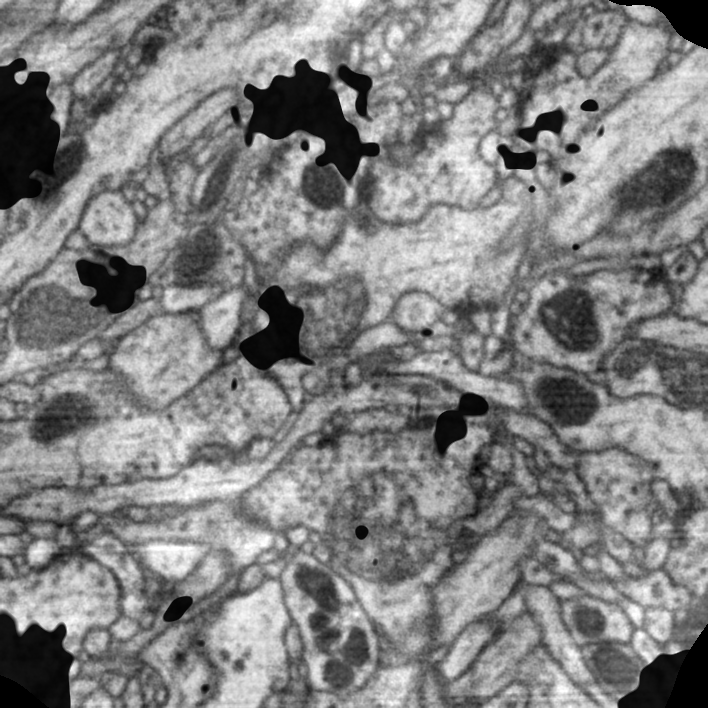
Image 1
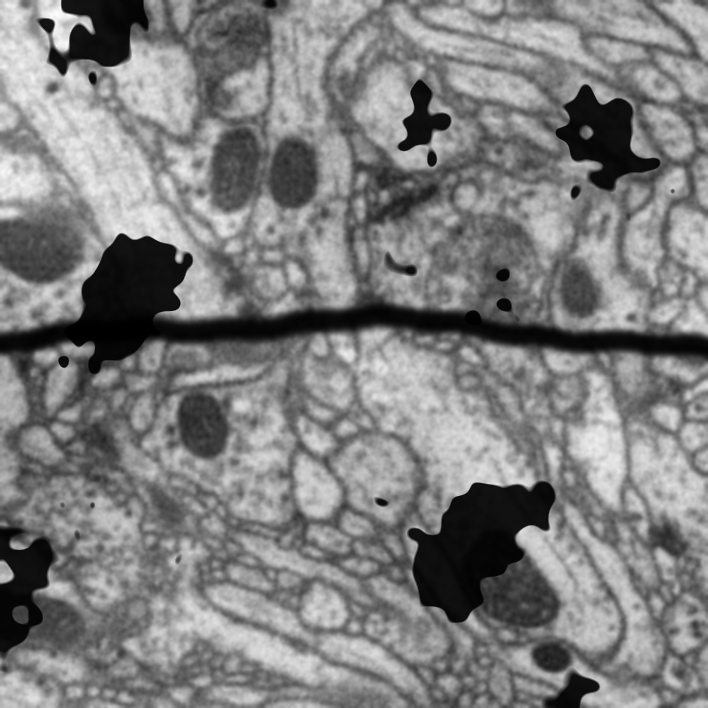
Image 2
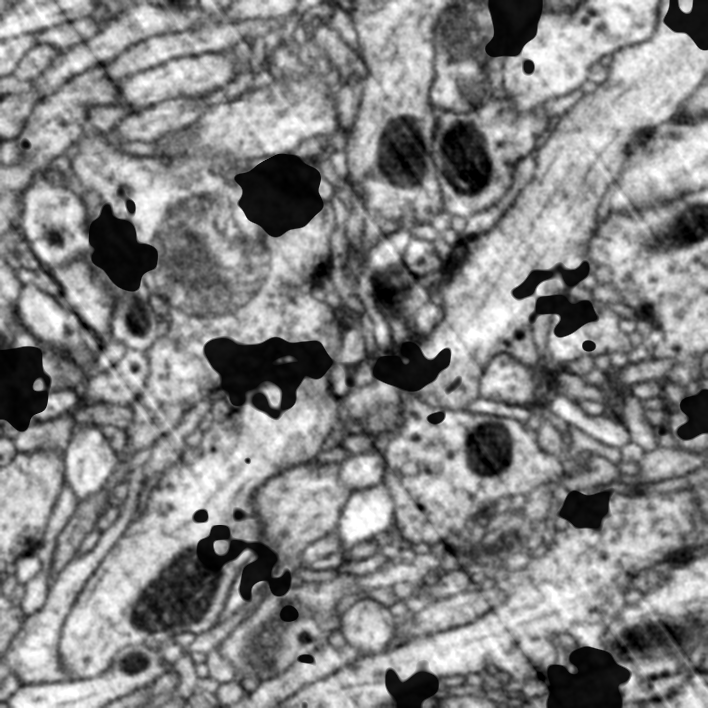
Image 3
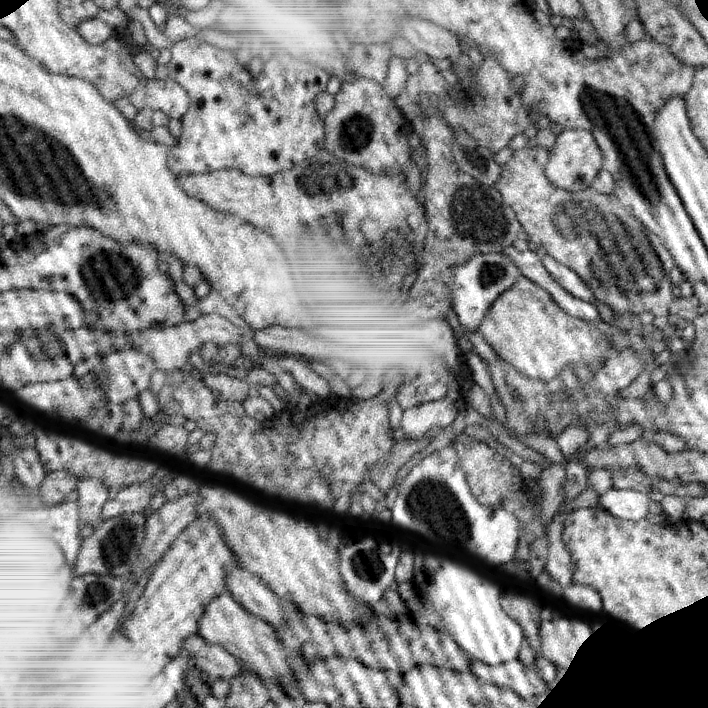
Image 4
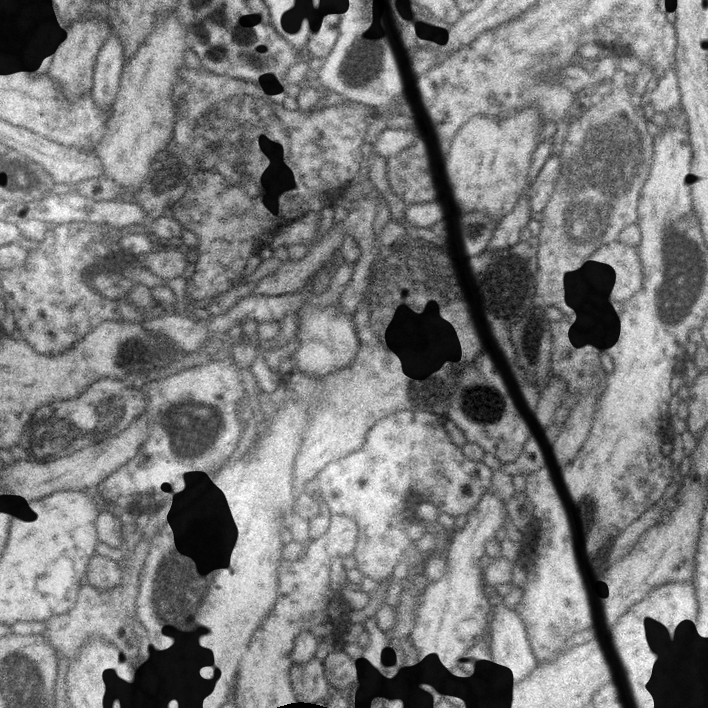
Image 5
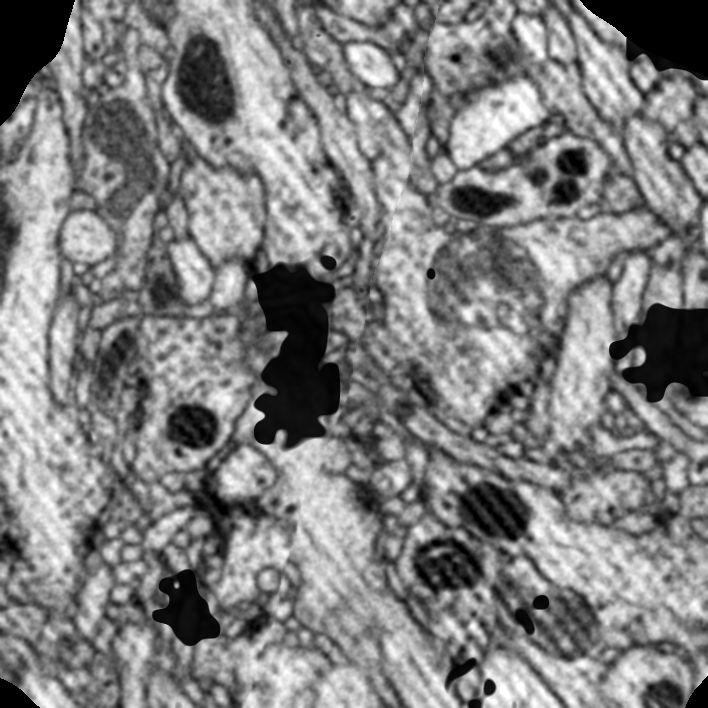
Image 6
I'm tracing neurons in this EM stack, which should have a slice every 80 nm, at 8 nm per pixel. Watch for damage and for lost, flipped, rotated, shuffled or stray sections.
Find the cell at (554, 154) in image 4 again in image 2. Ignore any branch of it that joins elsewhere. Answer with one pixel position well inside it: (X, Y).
(321, 607)

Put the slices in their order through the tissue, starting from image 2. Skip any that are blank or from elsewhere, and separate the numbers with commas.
2, 3, 6, 1, 5, 4

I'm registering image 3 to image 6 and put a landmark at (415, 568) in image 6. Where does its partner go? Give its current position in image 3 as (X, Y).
(486, 193)

